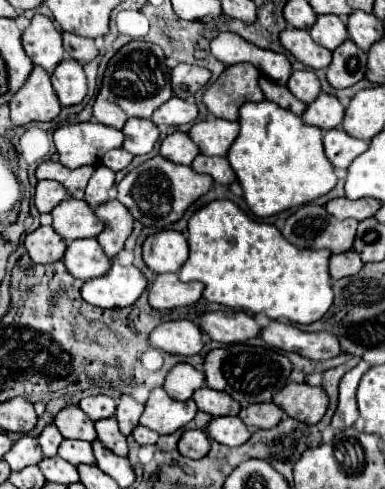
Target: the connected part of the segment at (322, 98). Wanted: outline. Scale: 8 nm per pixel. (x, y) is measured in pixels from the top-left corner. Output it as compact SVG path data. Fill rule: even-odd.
M321 92L311 104L307 104L305 112L301 114L301 120L309 126L317 126L321 130L331 130L337 128L343 120L343 104L325 92Z

